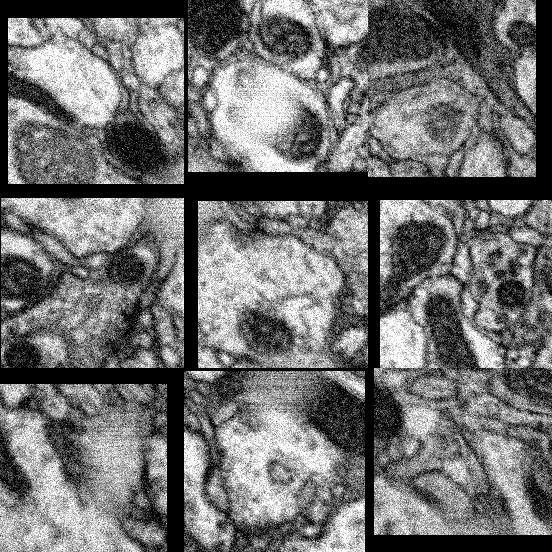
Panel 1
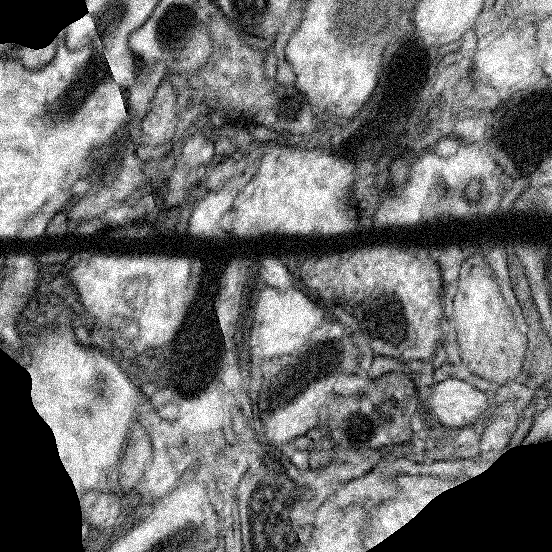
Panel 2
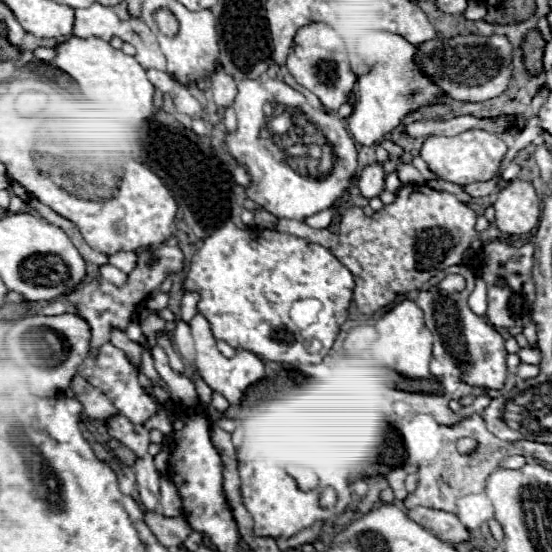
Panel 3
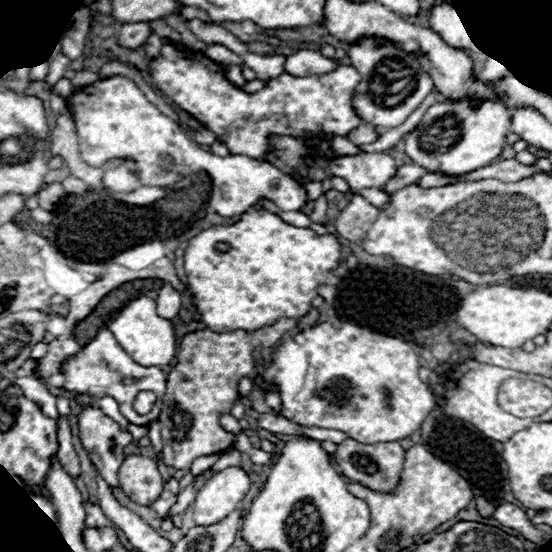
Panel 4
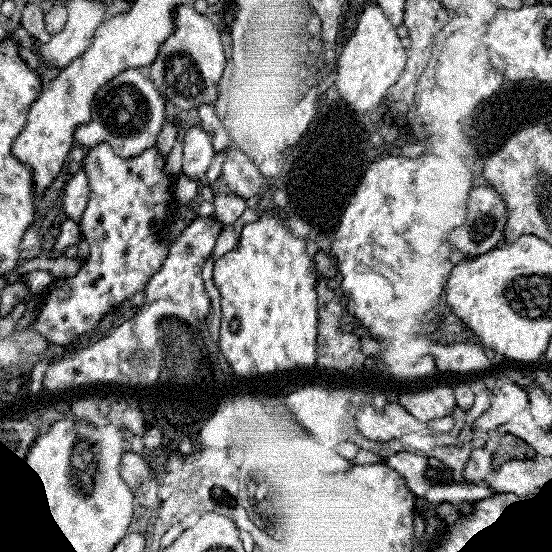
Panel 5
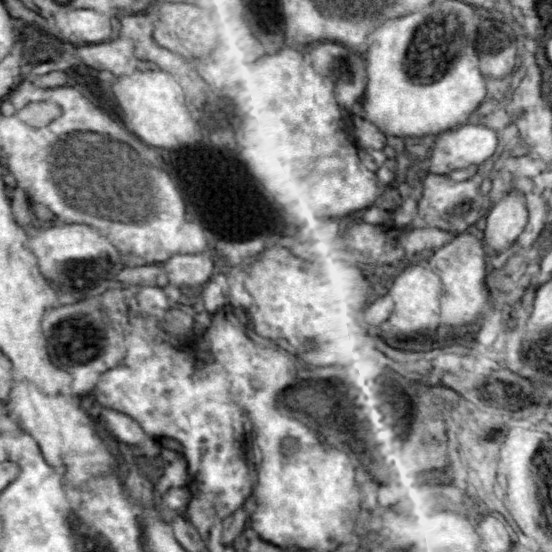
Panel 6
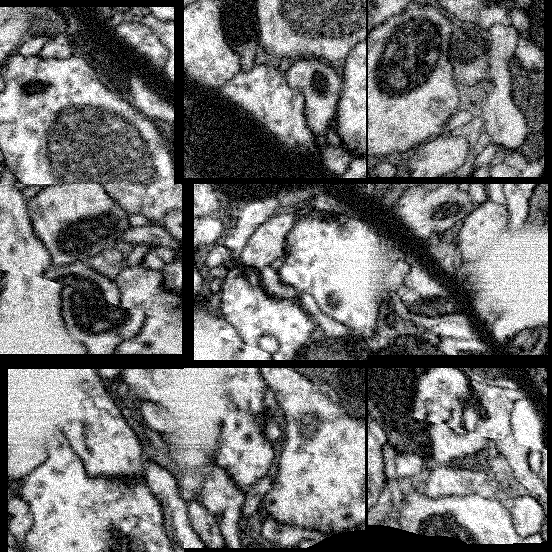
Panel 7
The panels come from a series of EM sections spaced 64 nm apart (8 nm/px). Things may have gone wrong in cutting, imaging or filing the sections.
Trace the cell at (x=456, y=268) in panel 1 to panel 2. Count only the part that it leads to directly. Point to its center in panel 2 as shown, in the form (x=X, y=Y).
(x=382, y=365)

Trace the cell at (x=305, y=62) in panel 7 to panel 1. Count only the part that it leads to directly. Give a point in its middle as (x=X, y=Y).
(x=283, y=34)

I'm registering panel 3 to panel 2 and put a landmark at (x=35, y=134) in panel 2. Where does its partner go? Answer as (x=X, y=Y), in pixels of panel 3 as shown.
(x=61, y=515)

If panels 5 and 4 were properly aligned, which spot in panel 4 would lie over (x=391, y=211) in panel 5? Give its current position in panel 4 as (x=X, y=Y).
(x=365, y=374)

